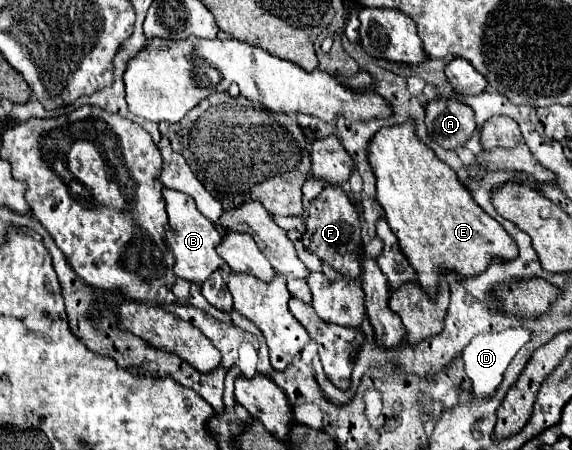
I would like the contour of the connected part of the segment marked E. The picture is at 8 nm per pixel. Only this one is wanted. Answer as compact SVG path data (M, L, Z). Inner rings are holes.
M407 120L401 126L387 126L381 128L367 146L367 160L373 168L373 174L377 178L377 202L381 204L385 212L385 220L389 222L391 230L395 232L399 246L403 254L407 256L409 264L417 272L417 280L425 284L425 290L433 292L437 284L437 268L445 272L459 272L459 274L479 274L487 268L489 260L495 256L501 258L515 258L517 256L517 244L505 228L491 218L469 194L469 190L463 186L463 182L457 178L457 172L437 158L437 154L417 136L415 122Z

